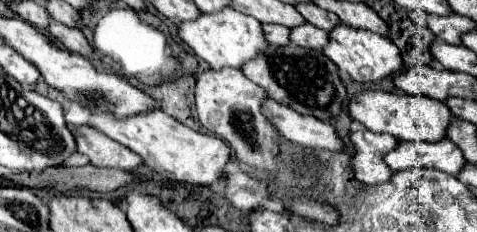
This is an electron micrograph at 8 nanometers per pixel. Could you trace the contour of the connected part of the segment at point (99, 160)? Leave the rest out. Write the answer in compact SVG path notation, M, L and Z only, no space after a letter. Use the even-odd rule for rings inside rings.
M71 126L77 138L77 150L85 154L93 166L99 168L119 168L119 170L137 170L143 164L143 158L129 150L127 146L111 140L103 132L91 126Z

